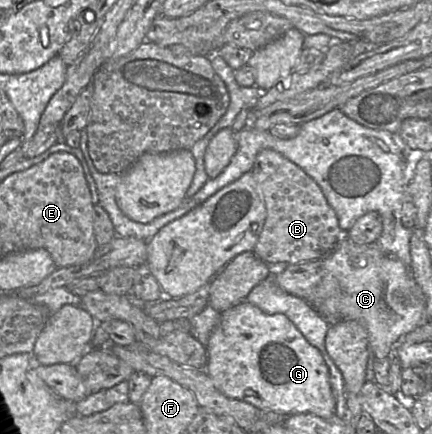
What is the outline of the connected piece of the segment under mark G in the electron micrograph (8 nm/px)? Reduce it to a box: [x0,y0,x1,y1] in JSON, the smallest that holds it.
[205,300,336,418]

